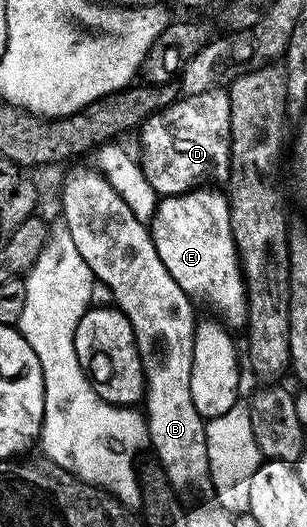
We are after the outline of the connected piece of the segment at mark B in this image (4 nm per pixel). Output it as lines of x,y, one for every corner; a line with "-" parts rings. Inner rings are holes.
74,171
63,181
62,215
66,218
63,220
68,233
72,233
72,241
76,241
76,249
80,249
80,257
84,257
84,261
92,269
95,280
110,287
113,306
122,311
132,325
142,372
146,378
146,433
149,446
154,446
154,451
158,454
157,462
176,489
205,484
210,477
206,444
207,420
196,413
196,405
192,405
192,357
196,318
194,319
194,307
190,304
193,303
191,296
186,295
184,289
180,289
180,285
172,281
172,273
164,269
164,261
160,261
160,253
156,253
149,226
138,219
132,209
128,209
124,197
120,197
120,193
112,189
101,171

